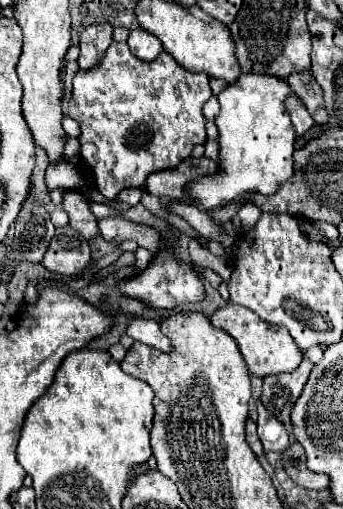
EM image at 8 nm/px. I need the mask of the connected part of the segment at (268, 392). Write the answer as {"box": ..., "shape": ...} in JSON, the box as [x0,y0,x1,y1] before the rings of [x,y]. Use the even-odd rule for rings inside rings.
{"box":[261,360,313,426],"shape":[[[303,360],[299,368],[291,374],[277,374],[277,376],[263,378],[261,402],[265,410],[271,412],[285,426],[291,426],[291,410],[297,398],[301,396],[303,386],[307,384],[311,368],[313,364],[309,360]]]}

